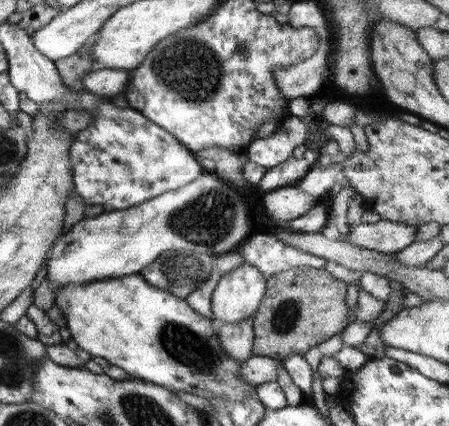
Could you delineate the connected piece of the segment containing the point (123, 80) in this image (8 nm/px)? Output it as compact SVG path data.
M96 67L82 76L86 90L95 95L112 97L130 89L130 71Z

